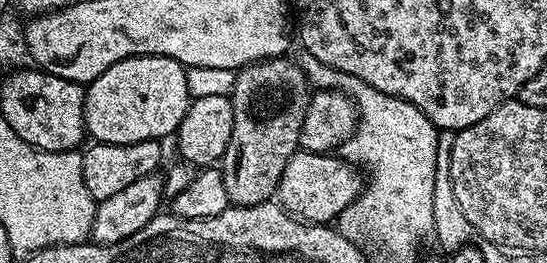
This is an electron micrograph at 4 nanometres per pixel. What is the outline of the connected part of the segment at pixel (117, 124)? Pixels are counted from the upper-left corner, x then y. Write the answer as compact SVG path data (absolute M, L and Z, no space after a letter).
M139 55L138 57L128 57L103 71L93 81L88 82L85 89L85 132L94 142L103 145L130 145L131 143L143 143L144 141L161 141L165 136L176 134L177 128L181 125L183 115L187 115L187 107L190 103L190 96L187 87L186 66L179 64L175 59L164 57L163 55Z

